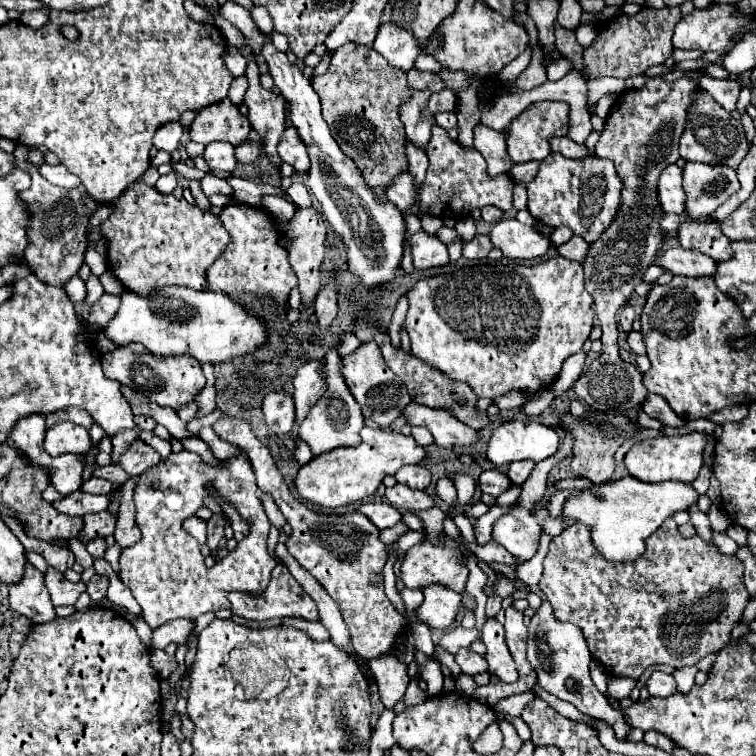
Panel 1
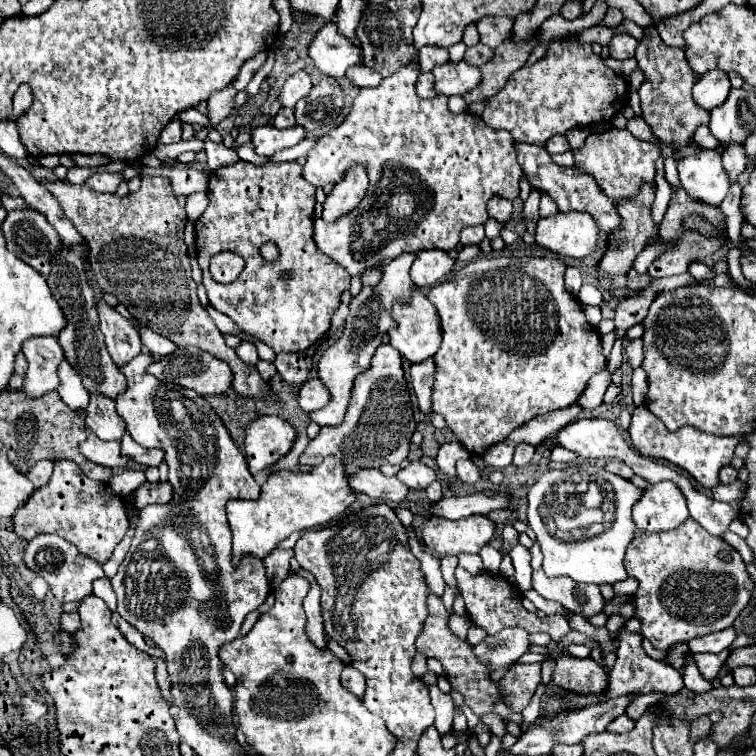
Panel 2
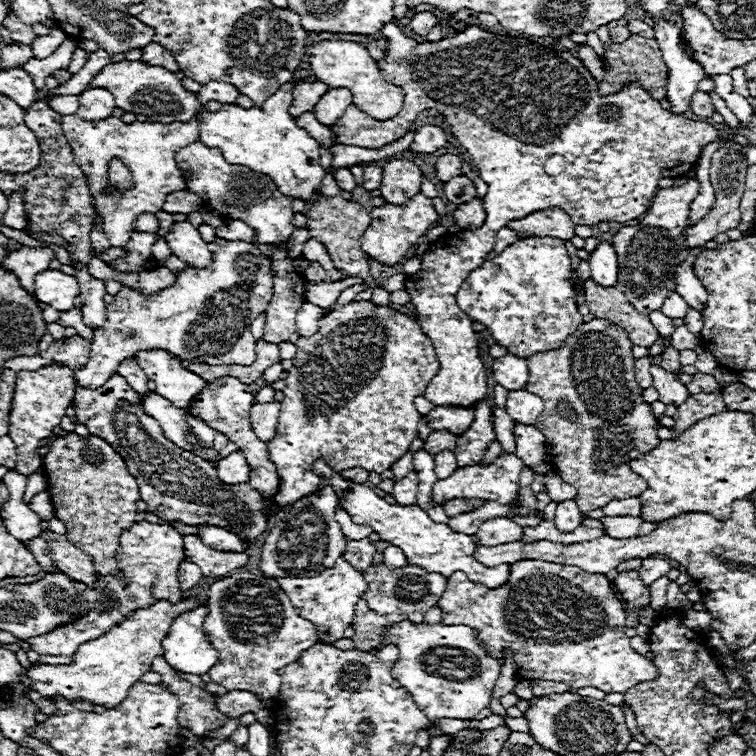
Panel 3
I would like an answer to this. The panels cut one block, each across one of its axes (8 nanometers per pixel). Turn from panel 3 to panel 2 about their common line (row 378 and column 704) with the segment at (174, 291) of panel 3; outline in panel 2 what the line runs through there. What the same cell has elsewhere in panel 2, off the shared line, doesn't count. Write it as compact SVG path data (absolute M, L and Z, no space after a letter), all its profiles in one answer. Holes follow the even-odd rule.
M720 68L710 70L694 86L694 100L698 106L712 110L726 100L726 96L730 94L730 88L732 86L730 86L728 74L724 70L720 70Z

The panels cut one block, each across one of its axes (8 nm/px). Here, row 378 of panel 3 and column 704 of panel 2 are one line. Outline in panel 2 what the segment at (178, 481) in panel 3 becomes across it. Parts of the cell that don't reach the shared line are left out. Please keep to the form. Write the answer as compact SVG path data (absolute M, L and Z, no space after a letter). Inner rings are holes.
M650 26L650 28L644 28L644 38L636 48L636 60L638 60L638 68L644 70L644 76L646 76L642 86L638 88L644 120L648 122L652 132L660 138L662 144L670 144L670 146L690 144L694 130L710 122L710 112L694 104L692 86L700 76L686 62L684 50L662 44L662 38L658 36L656 26Z

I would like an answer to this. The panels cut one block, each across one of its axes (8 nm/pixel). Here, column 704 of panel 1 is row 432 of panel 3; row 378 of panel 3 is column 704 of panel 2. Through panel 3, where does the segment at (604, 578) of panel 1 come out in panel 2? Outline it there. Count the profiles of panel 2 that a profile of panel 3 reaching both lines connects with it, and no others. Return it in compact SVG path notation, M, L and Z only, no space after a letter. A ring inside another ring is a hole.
M692 518L670 532L638 532L630 542L624 566L628 576L638 580L638 590L634 594L634 616L642 622L642 636L646 636L658 650L730 628L736 616L748 606L754 590L754 580L748 576L744 560L738 556L738 552L734 552L734 548L730 548L722 538L710 536Z

